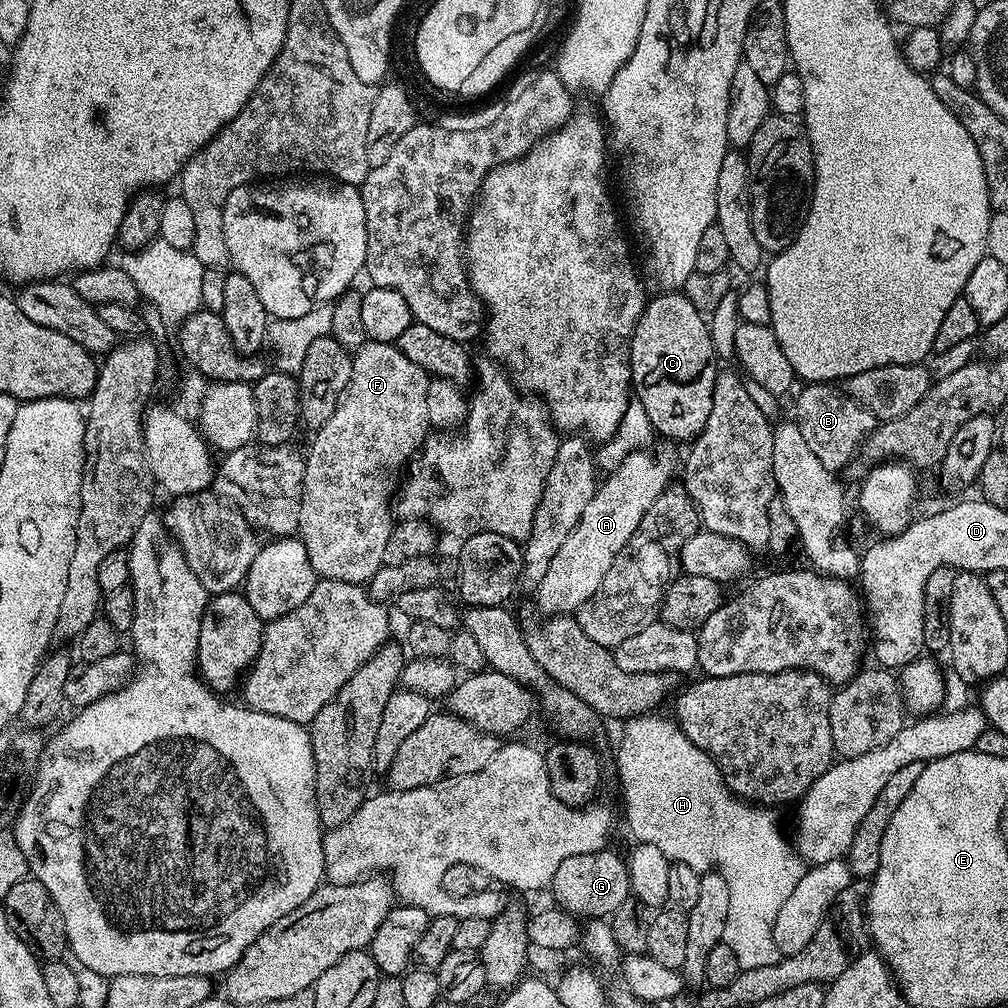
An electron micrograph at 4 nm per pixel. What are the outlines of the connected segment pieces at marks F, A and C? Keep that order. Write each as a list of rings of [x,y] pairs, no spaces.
[[[369,340],[356,349],[348,388],[334,414],[330,414],[330,419],[321,428],[315,429],[313,436],[316,437],[308,448],[308,456],[306,452],[303,457],[304,481],[300,483],[302,511],[298,514],[298,539],[306,546],[310,566],[314,566],[317,577],[364,586],[384,567],[386,542],[390,542],[394,527],[388,503],[391,500],[393,503],[398,488],[396,470],[404,463],[407,465],[419,453],[430,432],[426,414],[429,379],[422,366],[410,362],[410,358],[406,358],[406,354],[402,354],[395,344]]]
[[[641,450],[630,453],[622,463],[611,469],[608,481],[597,487],[594,498],[590,498],[590,506],[582,510],[582,518],[578,518],[578,526],[562,542],[558,554],[550,561],[546,570],[546,578],[535,589],[536,600],[544,614],[572,614],[586,603],[602,586],[602,578],[606,578],[606,570],[610,570],[610,562],[630,542],[634,530],[638,530],[638,522],[654,506],[654,502],[673,483],[672,467],[676,460],[668,452],[652,453],[652,450]]]
[[[668,290],[647,301],[644,313],[632,332],[632,343],[628,345],[628,362],[632,365],[632,387],[635,399],[646,406],[653,429],[672,440],[691,442],[702,434],[706,418],[710,418],[714,382],[718,365],[716,365],[716,344],[712,341],[712,332],[708,329],[705,313],[699,312],[686,298],[683,291]]]

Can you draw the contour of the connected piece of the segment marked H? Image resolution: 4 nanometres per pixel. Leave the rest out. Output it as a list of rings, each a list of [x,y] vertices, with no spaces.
[[[645,714],[643,716],[631,717],[623,725],[624,733],[620,736],[620,745],[616,748],[616,772],[620,775],[620,788],[624,791],[624,816],[628,819],[628,828],[632,831],[632,840],[649,844],[650,846],[658,846],[658,850],[662,850],[662,854],[666,854],[669,862],[685,864],[690,866],[695,872],[701,874],[717,871],[722,874],[722,878],[726,878],[726,886],[730,890],[730,914],[726,918],[726,930],[724,931],[723,943],[730,946],[730,950],[734,950],[741,969],[758,968],[760,966],[770,966],[774,962],[780,960],[780,951],[778,946],[774,946],[774,918],[778,918],[778,910],[782,910],[782,906],[786,903],[786,898],[790,898],[790,893],[794,890],[794,886],[798,886],[798,882],[802,879],[806,871],[806,864],[803,859],[794,851],[793,845],[786,837],[780,833],[780,824],[771,816],[767,807],[759,804],[751,803],[747,800],[740,799],[735,796],[728,788],[728,783],[724,781],[724,776],[720,773],[720,768],[711,760],[706,753],[698,750],[698,746],[694,746],[694,742],[690,742],[690,738],[686,738],[686,734],[680,729],[679,723],[675,719],[660,716],[661,714]]]

